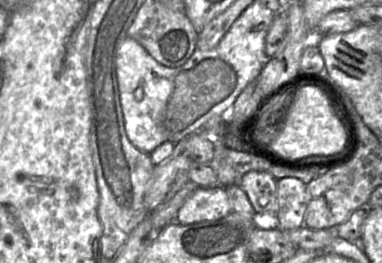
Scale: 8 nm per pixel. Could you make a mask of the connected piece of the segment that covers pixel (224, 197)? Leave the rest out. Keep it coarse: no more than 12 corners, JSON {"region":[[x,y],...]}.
{"region":[[197,187],[179,209],[181,225],[231,211],[225,187]]}

